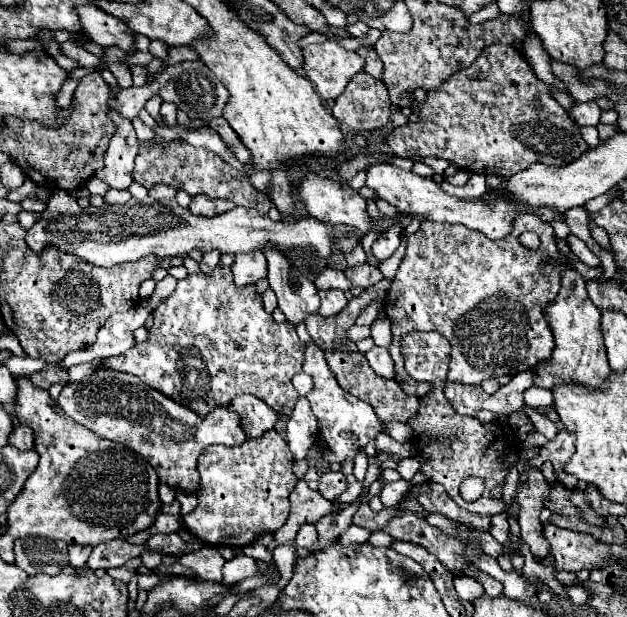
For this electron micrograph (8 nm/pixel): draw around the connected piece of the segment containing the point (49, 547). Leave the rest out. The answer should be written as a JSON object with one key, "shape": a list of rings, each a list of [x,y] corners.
{"shape":[[[21,538],[15,542],[15,566],[27,574],[37,574],[41,566],[67,566],[67,544],[47,538]]]}

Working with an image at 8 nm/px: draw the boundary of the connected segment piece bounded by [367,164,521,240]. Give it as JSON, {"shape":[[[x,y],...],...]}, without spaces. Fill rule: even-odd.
{"shape":[[[391,164],[369,166],[367,168],[367,186],[373,188],[377,192],[377,196],[381,196],[383,200],[387,200],[389,204],[393,204],[401,212],[415,214],[415,216],[421,216],[421,218],[433,220],[433,222],[463,224],[467,228],[473,228],[473,230],[483,232],[491,240],[505,238],[511,232],[511,222],[521,214],[513,204],[497,202],[495,206],[489,206],[485,202],[465,202],[461,198],[443,194],[443,190],[439,188],[439,184],[433,182],[433,178],[417,176],[413,172],[395,168]]]}

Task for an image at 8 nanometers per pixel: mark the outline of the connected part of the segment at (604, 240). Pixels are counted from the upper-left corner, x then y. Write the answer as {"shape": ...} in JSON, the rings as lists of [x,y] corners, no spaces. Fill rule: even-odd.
{"shape":[[[589,222],[589,232],[591,232],[593,240],[595,240],[597,244],[601,244],[601,248],[605,250],[605,244],[609,244],[609,236],[607,236],[607,232],[601,230],[601,228],[599,228],[597,224],[593,224],[593,222]]]}

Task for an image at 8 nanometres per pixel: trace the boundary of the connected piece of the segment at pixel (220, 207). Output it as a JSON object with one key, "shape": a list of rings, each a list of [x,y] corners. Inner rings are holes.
{"shape":[[[193,196],[189,210],[197,216],[215,216],[227,210],[233,210],[235,204],[233,202],[225,202],[225,200],[209,200],[207,196]]]}

